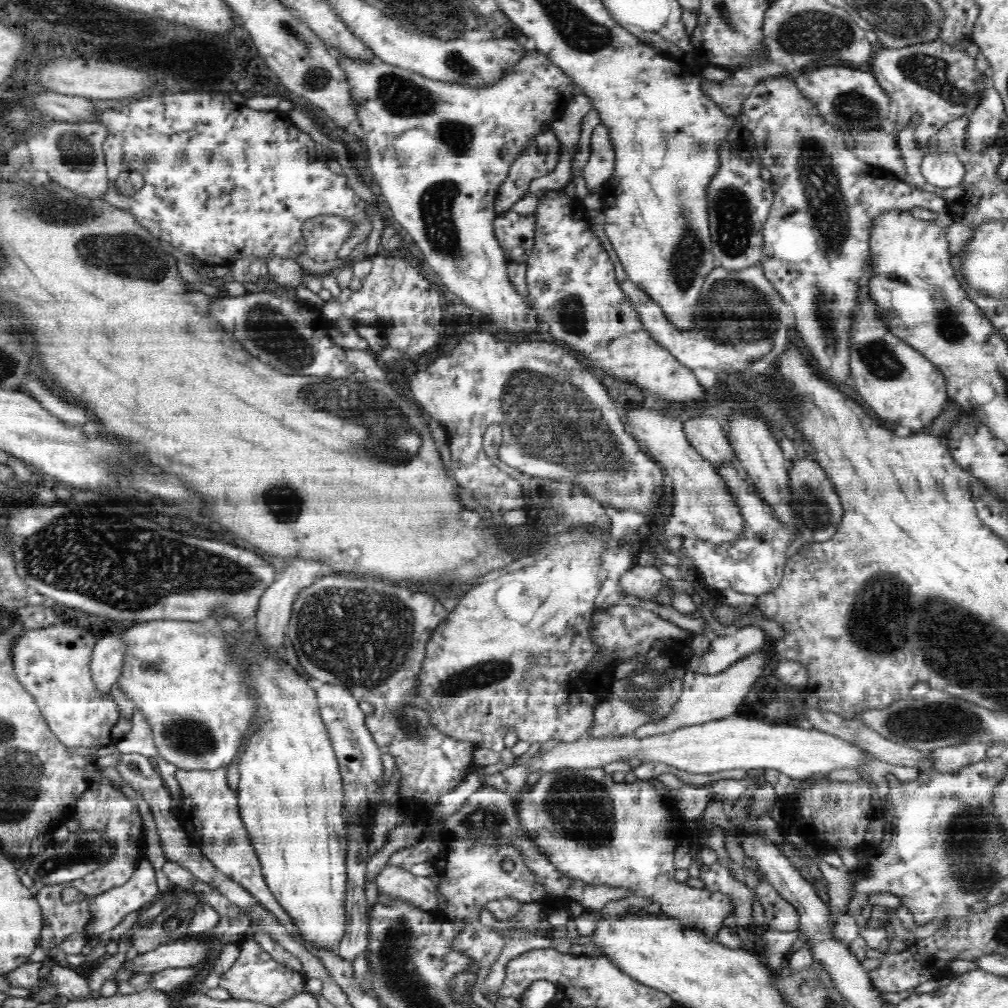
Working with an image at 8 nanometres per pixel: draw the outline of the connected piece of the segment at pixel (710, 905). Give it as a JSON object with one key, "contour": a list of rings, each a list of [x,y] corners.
{"contour":[[[566,768],[553,775],[542,776],[534,788],[517,797],[516,809],[518,823],[534,841],[536,848],[561,870],[562,876],[569,880],[582,880],[586,884],[608,884],[630,889],[632,895],[643,897],[661,906],[659,910],[680,921],[681,924],[697,925],[705,936],[716,940],[722,922],[730,919],[733,900],[720,892],[708,892],[698,886],[690,887],[680,883],[674,877],[675,850],[678,839],[670,835],[670,814],[664,799],[658,795],[651,781],[637,780],[632,784],[616,784],[613,778],[604,772],[604,768],[584,768],[573,770]]]}

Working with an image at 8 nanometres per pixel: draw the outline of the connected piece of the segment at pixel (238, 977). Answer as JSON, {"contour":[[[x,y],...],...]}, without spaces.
{"contour":[[[245,933],[238,942],[240,956],[234,966],[220,977],[219,986],[228,990],[232,994],[232,998],[236,998],[236,1000],[251,1000],[271,1007],[276,1007],[277,1004],[284,1003],[286,999],[303,993],[305,978],[299,971],[288,970],[288,967],[278,964],[270,954],[261,949],[259,943],[256,943],[257,940],[257,937]]]}

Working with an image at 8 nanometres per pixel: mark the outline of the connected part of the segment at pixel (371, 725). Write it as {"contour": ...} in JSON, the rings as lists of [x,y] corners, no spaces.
{"contour":[[[330,574],[318,578],[312,586],[298,592],[292,618],[286,628],[288,640],[294,644],[294,652],[300,660],[298,666],[303,672],[319,684],[340,685],[358,700],[374,706],[374,713],[365,716],[365,725],[380,753],[390,754],[396,761],[400,771],[400,790],[397,795],[405,800],[408,819],[433,817],[440,796],[455,790],[471,774],[473,752],[478,747],[438,731],[434,723],[430,723],[430,715],[414,705],[418,696],[418,674],[426,656],[426,640],[430,640],[430,626],[440,626],[448,614],[446,608],[430,594],[412,592],[404,586],[386,584],[376,578],[348,578]]]}

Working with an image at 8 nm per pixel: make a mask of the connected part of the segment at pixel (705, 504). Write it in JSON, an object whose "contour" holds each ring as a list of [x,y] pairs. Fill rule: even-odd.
{"contour":[[[643,407],[628,408],[628,412],[623,412],[622,419],[625,429],[636,440],[644,442],[644,446],[648,448],[649,456],[656,462],[660,462],[661,466],[664,466],[663,470],[666,471],[670,479],[670,487],[673,491],[671,496],[672,512],[664,522],[664,534],[668,537],[696,537],[701,540],[708,540],[713,544],[724,544],[724,542],[736,540],[735,538],[742,534],[744,519],[735,505],[735,500],[733,500],[727,484],[717,473],[714,465],[703,456],[700,456],[700,453],[690,444],[683,428],[683,420]]]}

